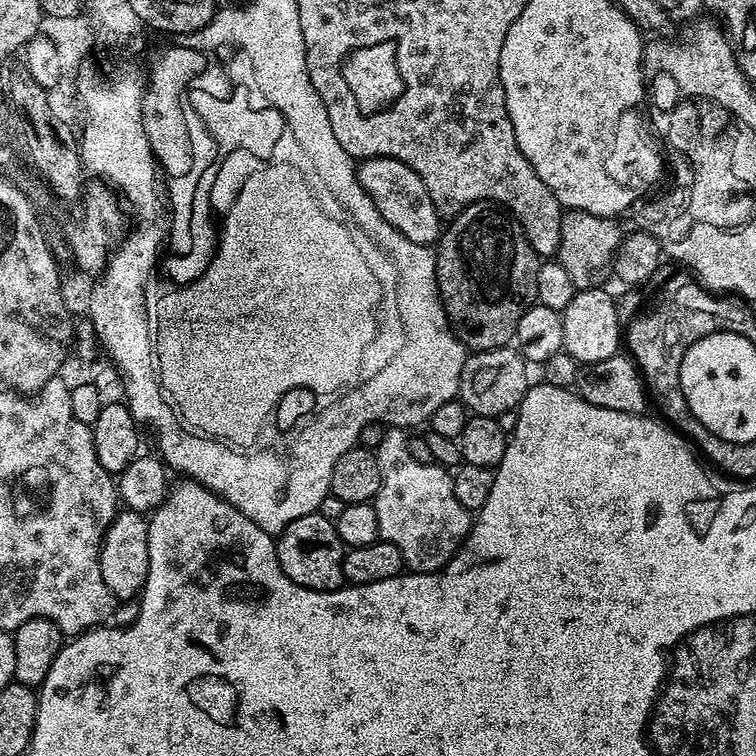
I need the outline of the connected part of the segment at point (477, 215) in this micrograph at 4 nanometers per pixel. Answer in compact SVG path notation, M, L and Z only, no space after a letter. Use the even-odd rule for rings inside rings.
M468 204L449 224L434 248L436 281L448 323L472 352L511 345L525 308L536 300L541 257L525 238L523 226L499 204Z

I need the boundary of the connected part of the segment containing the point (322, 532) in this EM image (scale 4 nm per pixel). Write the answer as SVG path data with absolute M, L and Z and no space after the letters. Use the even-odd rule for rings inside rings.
M311 512L302 518L294 518L294 522L290 522L290 526L283 528L275 537L275 542L278 562L282 566L286 578L298 582L298 586L306 586L315 592L333 592L336 588L345 587L344 553L346 545L342 542L335 523L327 520L320 512Z

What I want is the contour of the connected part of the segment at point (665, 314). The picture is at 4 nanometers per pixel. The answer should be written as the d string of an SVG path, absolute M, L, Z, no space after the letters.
M677 279L671 285L673 288L668 301L658 301L652 309L649 307L643 316L637 317L627 325L626 352L636 361L636 367L644 377L645 385L679 385L682 358L686 358L686 350L690 350L690 346L694 346L698 338L715 332L730 334L744 332L744 302L717 294L695 279L687 279L680 281Z

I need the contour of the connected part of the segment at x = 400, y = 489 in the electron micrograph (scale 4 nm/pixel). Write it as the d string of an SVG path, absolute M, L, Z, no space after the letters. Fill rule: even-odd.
M385 427L382 442L374 451L380 475L378 494L374 501L380 539L398 546L398 554L402 554L405 569L414 572L439 572L459 552L474 523L473 513L468 512L462 502L458 502L458 498L454 498L452 472L443 464L423 464L418 462L418 458L410 458L408 436L403 427Z

